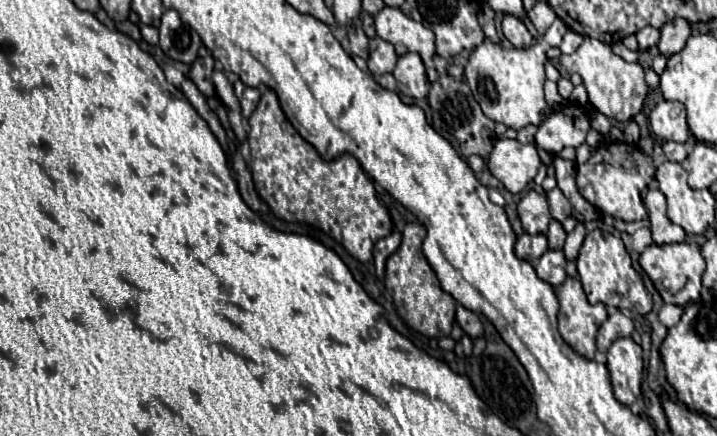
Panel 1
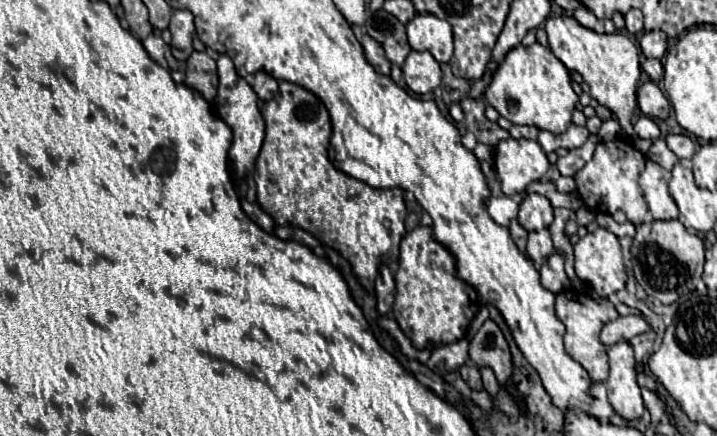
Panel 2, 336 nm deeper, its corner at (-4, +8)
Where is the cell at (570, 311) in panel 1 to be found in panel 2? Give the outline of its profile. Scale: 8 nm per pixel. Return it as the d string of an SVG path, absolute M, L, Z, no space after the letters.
M569 288L565 292L559 292L557 294L557 304L555 304L555 312L557 312L557 318L565 324L567 332L565 332L565 350L567 354L577 360L587 372L589 376L593 378L593 382L603 382L607 380L607 372L609 372L609 364L607 364L607 352L605 352L605 346L601 344L599 340L599 332L601 328L615 320L619 314L615 310L615 306L609 302L609 300L603 300L603 302L597 302L593 300L591 296L575 290L575 288Z

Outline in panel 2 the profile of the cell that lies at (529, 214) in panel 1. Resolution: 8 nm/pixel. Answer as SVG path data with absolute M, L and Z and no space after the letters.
M527 194L519 208L519 224L525 230L543 230L553 222L553 206L541 194Z

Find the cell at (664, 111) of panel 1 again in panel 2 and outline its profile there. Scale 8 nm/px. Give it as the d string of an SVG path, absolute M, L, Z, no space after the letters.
M653 82L641 84L639 90L637 90L637 102L639 102L639 108L641 108L641 112L645 116L649 116L649 118L661 118L661 120L669 118L671 102L659 90L657 84L653 84Z

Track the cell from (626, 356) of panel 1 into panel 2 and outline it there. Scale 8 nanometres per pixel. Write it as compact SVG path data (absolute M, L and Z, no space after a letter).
M617 342L609 350L609 378L607 378L607 394L615 412L627 420L639 418L645 410L641 388L637 384L635 356L633 346L629 342Z

